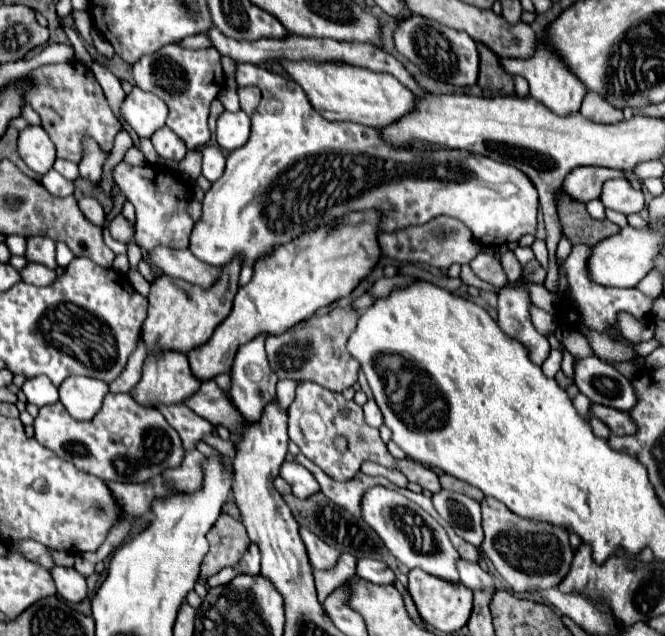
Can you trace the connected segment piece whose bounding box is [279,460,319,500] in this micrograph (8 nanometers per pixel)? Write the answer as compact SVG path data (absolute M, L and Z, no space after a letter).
M283 462L281 466L281 472L279 472L281 478L285 478L285 482L291 486L293 494L301 500L313 496L319 492L319 484L317 480L311 476L311 472L307 472L301 464L297 462Z

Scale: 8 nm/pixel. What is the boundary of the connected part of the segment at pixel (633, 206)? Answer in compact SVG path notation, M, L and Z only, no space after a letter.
M615 178L615 180L607 180L603 186L603 194L601 194L601 202L605 204L605 208L623 212L623 214L633 214L633 212L641 212L645 206L645 198L641 190L635 190L627 178Z

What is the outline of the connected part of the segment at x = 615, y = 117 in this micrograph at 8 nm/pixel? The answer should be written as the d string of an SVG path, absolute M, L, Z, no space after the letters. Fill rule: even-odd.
M595 92L585 94L585 100L583 100L579 112L585 118L601 122L601 124L615 124L615 122L619 122L623 118L621 110L613 108L607 100L601 100L601 96L597 96Z

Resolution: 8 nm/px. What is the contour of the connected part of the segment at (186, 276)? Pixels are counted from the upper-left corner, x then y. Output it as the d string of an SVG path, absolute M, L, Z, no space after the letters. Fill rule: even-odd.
M165 246L153 248L147 254L149 264L159 268L163 274L171 278L181 278L201 288L209 288L219 278L219 268L197 260L189 250L173 250Z

